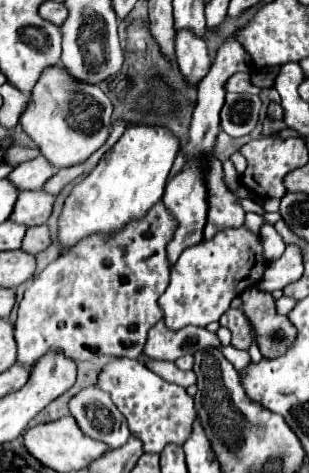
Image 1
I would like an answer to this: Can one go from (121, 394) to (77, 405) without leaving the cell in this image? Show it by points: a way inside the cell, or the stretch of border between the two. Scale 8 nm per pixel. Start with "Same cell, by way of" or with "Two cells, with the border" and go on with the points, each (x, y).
Two cells, with the border (96, 385), (111, 396), (112, 402), (115, 403), (117, 409), (125, 416), (131, 436)

